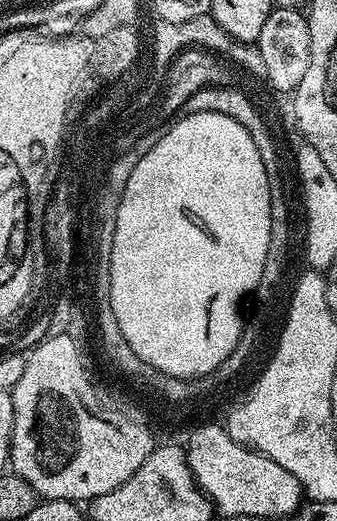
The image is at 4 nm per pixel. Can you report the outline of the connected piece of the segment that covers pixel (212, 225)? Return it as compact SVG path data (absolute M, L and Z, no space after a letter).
M195 110L189 112L189 116L182 117L164 137L160 136L134 166L118 206L109 270L109 302L125 342L143 363L155 368L157 373L180 380L211 377L216 372L215 368L227 360L229 363L230 357L235 353L239 336L246 327L246 321L240 317L240 303L248 295L252 296L259 286L263 262L266 260L269 229L268 166L262 164L261 145L252 144L253 133L248 131L245 123L239 124L226 114Z

